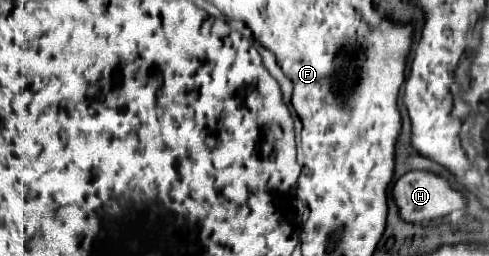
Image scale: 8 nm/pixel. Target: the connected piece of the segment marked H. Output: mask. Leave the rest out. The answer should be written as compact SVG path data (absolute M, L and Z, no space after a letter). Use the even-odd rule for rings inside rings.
M407 172L391 188L391 196L399 208L399 218L411 224L425 224L443 218L455 210L465 210L465 198L461 192L453 190L449 182L431 172Z

